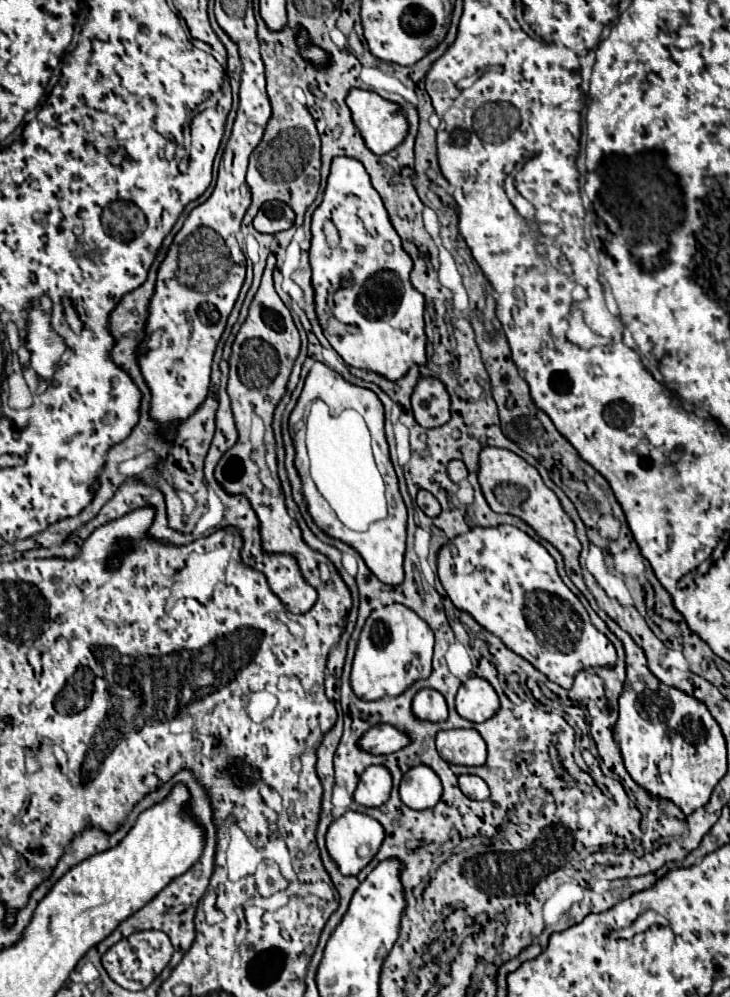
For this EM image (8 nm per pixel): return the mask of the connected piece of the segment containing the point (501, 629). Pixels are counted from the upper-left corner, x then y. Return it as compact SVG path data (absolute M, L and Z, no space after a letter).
M499 524L495 528L471 528L467 534L457 536L451 542L457 548L457 556L451 554L449 546L447 550L443 546L437 558L437 576L451 602L459 610L471 614L485 630L501 638L503 644L515 654L529 660L549 680L563 688L571 688L579 670L615 664L617 654L613 644L593 626L581 600L563 584L561 576L557 574L557 564L543 544L509 524Z

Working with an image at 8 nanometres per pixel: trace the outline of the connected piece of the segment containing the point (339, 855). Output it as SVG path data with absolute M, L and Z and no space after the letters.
M347 810L341 818L333 820L333 824L329 826L329 830L327 830L327 850L329 850L331 858L335 860L335 864L339 866L339 870L345 876L355 876L375 858L375 854L379 852L379 848L383 844L383 838L385 838L385 830L375 818L371 818L363 812Z

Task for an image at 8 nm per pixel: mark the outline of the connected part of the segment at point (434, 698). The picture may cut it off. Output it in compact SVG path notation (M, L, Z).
M423 688L413 698L413 714L421 720L441 722L447 720L447 702L441 692L433 688Z

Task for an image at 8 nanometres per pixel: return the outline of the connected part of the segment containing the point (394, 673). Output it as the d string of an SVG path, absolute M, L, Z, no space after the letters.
M387 604L371 612L361 638L357 642L351 668L351 688L361 700L379 700L383 696L399 696L415 680L431 674L435 634L429 624L403 604Z

